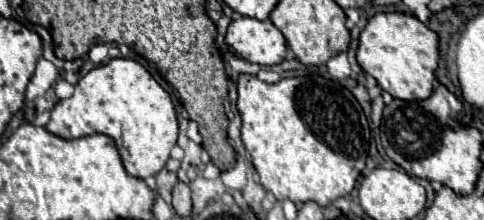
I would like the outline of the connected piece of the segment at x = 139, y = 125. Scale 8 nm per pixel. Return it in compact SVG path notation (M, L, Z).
M113 58L83 76L75 84L73 96L55 104L45 128L59 138L81 138L89 134L113 138L127 174L141 180L155 176L167 164L179 130L171 96L141 64L129 58Z

